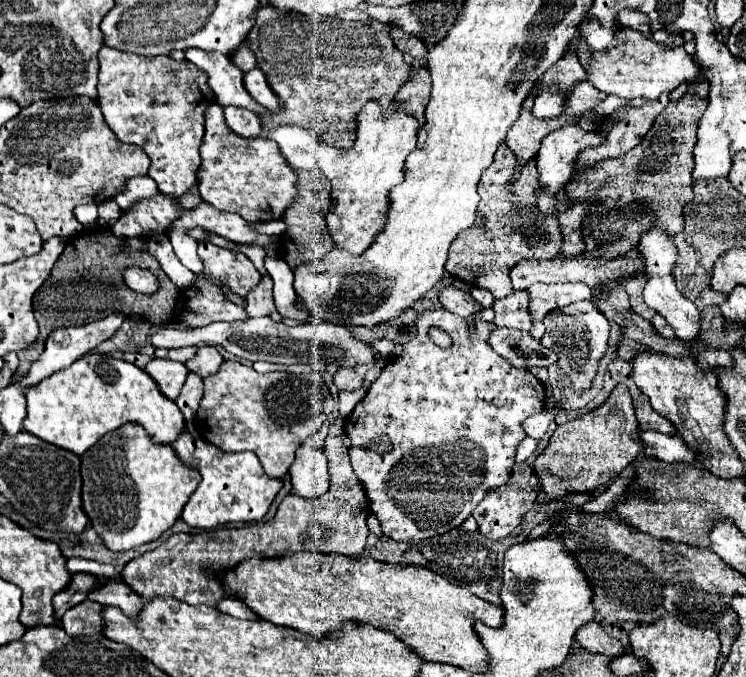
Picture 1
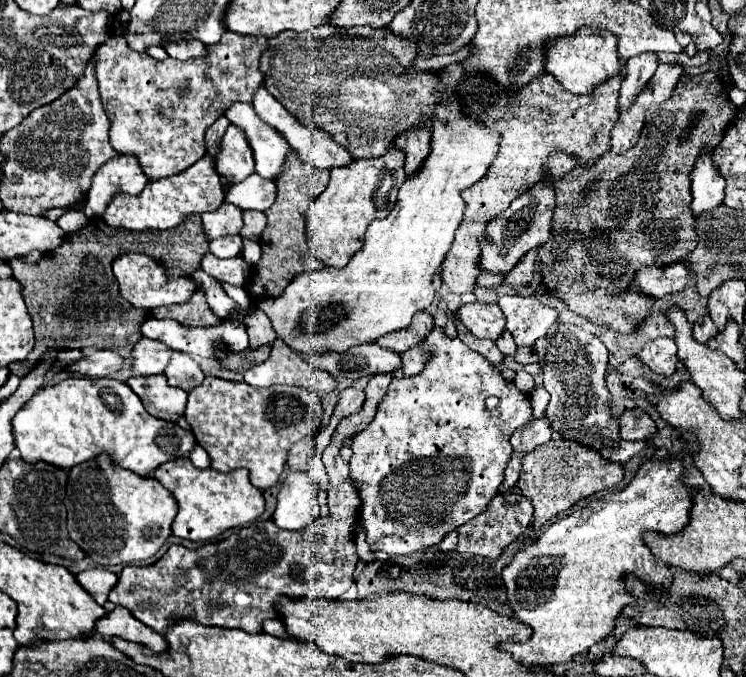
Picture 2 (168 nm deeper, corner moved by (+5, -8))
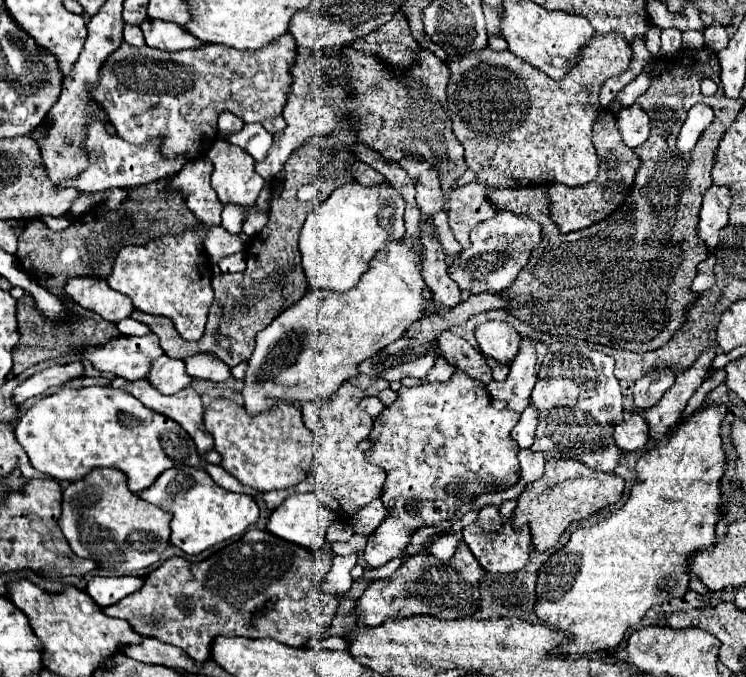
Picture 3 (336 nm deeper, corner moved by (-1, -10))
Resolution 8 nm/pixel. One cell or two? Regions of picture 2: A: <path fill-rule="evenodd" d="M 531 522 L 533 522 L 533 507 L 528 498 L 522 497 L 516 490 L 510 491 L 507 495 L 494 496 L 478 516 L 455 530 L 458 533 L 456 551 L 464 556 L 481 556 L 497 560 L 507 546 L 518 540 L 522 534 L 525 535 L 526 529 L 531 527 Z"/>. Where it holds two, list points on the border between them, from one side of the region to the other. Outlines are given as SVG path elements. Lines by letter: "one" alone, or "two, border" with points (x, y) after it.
A: one

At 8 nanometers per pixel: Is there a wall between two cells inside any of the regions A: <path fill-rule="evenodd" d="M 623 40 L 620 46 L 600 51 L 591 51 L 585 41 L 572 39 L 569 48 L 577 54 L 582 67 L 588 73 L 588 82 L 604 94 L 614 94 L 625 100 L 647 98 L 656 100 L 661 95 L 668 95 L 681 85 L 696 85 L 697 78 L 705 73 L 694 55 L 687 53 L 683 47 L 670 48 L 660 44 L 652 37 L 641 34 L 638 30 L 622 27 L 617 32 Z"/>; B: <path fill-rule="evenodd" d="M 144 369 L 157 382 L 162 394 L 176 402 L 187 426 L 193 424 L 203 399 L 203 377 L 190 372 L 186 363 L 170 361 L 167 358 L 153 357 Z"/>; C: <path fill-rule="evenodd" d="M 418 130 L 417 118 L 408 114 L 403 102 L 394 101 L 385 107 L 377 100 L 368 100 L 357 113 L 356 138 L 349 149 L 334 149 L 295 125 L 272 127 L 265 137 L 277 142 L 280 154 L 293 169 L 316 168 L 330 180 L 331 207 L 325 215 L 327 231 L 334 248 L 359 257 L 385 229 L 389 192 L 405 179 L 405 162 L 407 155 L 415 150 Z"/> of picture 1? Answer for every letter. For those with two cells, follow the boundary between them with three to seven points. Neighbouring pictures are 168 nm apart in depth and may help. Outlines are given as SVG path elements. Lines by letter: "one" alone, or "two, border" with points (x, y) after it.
A: one
B: two, border (189, 371), (182, 386), (176, 400)
C: one

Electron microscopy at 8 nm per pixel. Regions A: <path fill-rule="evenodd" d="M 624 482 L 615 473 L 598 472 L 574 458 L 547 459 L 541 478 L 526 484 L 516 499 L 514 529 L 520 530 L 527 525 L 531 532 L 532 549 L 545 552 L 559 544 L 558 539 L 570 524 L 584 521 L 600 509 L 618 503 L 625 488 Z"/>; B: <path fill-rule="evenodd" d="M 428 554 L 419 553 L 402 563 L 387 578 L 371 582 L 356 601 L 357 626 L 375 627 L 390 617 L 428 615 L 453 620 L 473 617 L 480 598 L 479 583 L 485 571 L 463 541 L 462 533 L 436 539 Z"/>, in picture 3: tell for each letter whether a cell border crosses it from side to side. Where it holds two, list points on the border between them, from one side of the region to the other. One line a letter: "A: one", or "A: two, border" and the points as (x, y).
A: one
B: two, border (462, 540), (455, 548), (453, 554), (447, 559), (442, 560), (429, 553)

